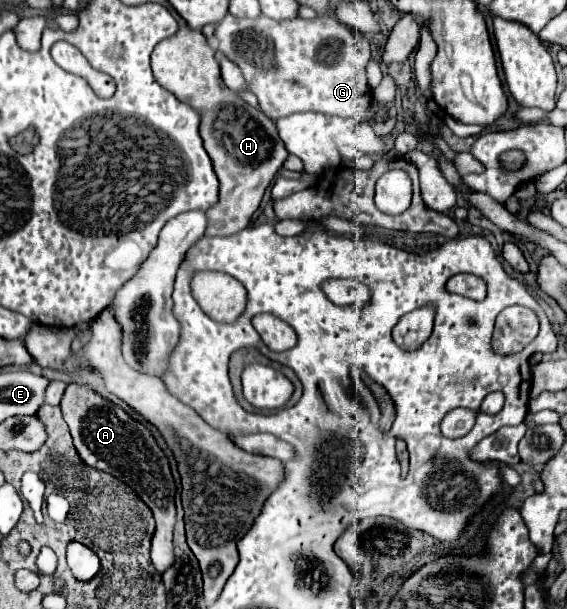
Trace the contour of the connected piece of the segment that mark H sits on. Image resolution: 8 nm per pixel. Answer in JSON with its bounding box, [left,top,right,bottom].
[152,18,288,236]

